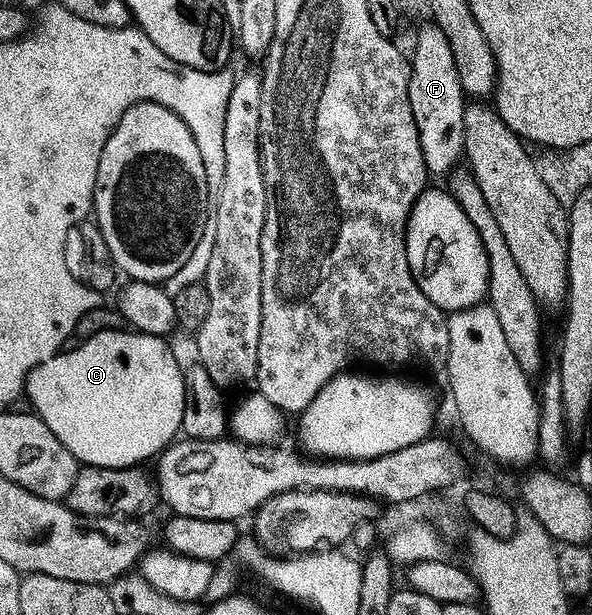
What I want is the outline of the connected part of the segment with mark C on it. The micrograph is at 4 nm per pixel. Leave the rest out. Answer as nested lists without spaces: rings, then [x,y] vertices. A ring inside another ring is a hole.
[[[104,330],[95,336],[85,337],[81,341],[79,348],[73,346],[67,347],[65,350],[57,352],[52,358],[48,358],[44,362],[40,362],[30,373],[26,379],[25,399],[30,399],[29,407],[41,418],[48,426],[48,430],[52,430],[52,434],[56,434],[56,438],[60,438],[60,442],[70,451],[76,459],[83,465],[91,464],[92,466],[104,466],[105,468],[132,468],[141,465],[142,460],[157,457],[162,449],[167,447],[179,435],[182,419],[184,418],[184,406],[186,405],[186,377],[184,375],[183,365],[178,365],[178,360],[174,357],[172,349],[166,345],[167,341],[161,336],[149,336],[143,332],[127,330],[117,332],[116,330]]]

